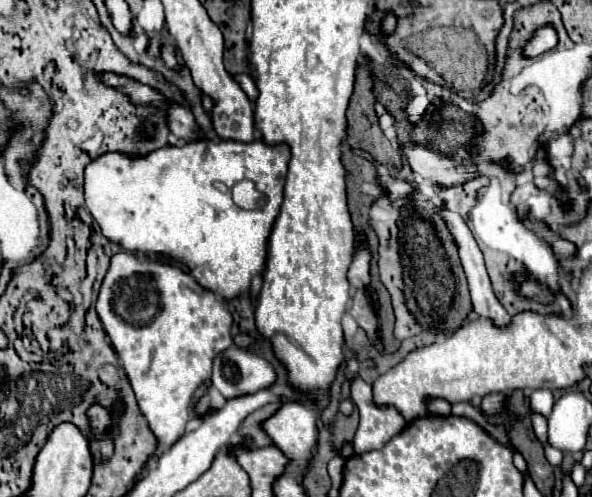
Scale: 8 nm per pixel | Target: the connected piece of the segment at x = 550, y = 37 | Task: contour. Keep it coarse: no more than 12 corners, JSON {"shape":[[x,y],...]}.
{"shape":[[551,25],[537,29],[523,47],[525,57],[537,57],[557,45]]}

